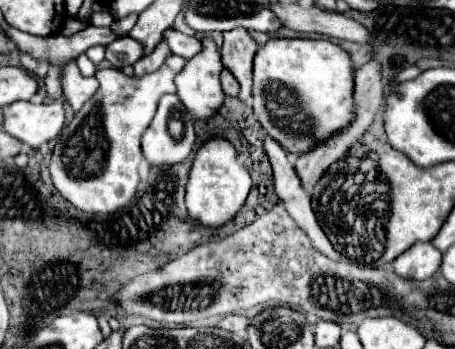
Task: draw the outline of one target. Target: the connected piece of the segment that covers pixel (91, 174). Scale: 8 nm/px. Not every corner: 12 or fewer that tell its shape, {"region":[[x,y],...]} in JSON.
{"region":[[185,59],[97,93],[63,127],[53,185],[85,213],[135,197],[141,135]]}

